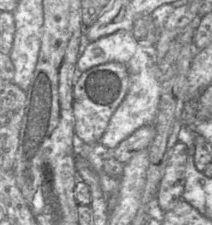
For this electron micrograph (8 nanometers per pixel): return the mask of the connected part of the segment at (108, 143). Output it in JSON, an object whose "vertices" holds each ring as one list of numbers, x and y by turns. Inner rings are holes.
{"vertices":[[119,30,111,35,90,42,77,59,77,69,83,73,92,67,109,62,123,64,129,74,127,94,111,116,108,126,100,140,103,146,114,149,139,128,154,124,159,109,162,82,161,72,155,59,155,46,153,48,140,46,136,42,132,31]]}

